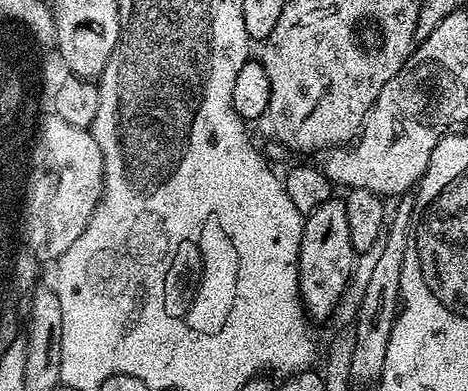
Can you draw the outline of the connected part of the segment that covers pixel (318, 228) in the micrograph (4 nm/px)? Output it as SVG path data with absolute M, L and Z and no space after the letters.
M331 195L302 222L300 255L296 259L296 284L302 297L307 318L322 321L334 313L334 308L346 293L346 284L356 273L356 254L348 236L348 211L341 196Z

